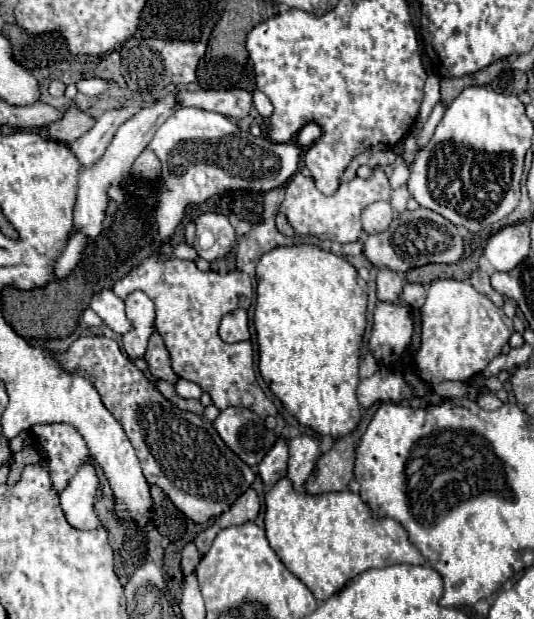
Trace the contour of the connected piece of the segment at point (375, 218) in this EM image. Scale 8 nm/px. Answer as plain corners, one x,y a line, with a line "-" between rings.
373,202
361,214
363,230
367,234
375,234
375,232
387,230
391,220
393,220
393,208
391,208
389,202

